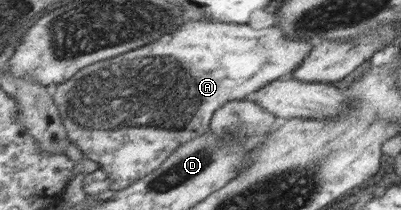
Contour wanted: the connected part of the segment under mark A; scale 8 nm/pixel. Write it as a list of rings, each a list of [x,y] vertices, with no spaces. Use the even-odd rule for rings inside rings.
[[[190,19],[172,29],[168,34],[154,39],[146,47],[137,48],[135,51],[117,56],[115,59],[100,61],[79,70],[71,80],[57,86],[57,91],[53,98],[56,105],[60,107],[59,112],[64,126],[68,129],[71,143],[76,144],[88,159],[98,162],[111,176],[113,180],[112,190],[120,191],[132,186],[137,180],[148,176],[149,172],[157,169],[184,142],[188,143],[188,140],[192,140],[207,131],[210,126],[211,116],[223,107],[225,103],[244,99],[248,94],[256,93],[260,88],[267,87],[272,81],[292,74],[302,64],[302,60],[308,56],[311,47],[312,44],[308,40],[291,40],[290,36],[284,36],[283,29],[277,25],[256,30],[243,22],[240,24],[228,24]]]

